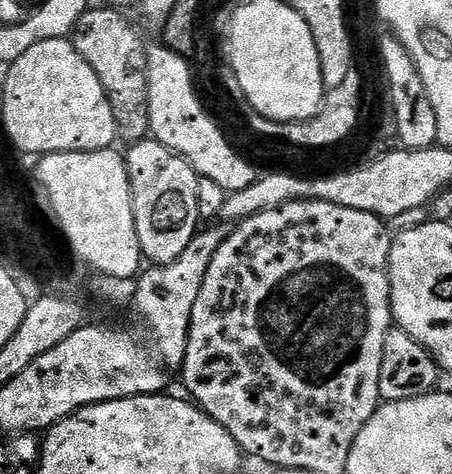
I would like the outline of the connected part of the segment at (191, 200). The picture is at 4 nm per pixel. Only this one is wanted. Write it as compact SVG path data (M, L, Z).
M153 140L135 142L125 151L126 167L132 188L132 208L136 220L136 236L140 240L142 257L147 263L154 266L172 264L188 244L192 244L195 234L200 229L200 219L196 208L196 184L198 175L194 169L174 151L169 150L164 144Z

